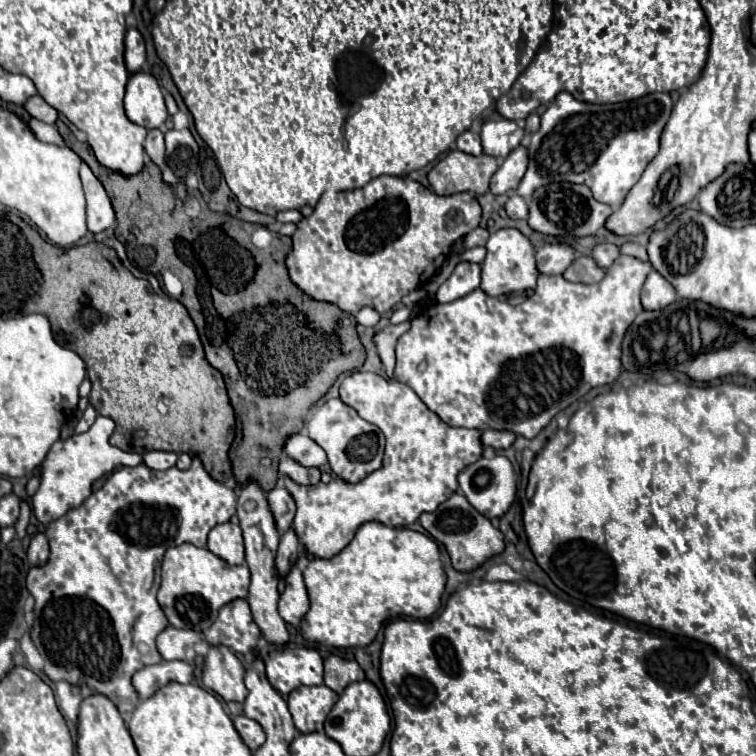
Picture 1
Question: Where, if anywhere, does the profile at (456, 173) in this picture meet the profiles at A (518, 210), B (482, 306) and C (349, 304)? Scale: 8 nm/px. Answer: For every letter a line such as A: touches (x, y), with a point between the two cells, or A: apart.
A: apart
B: apart
C: touches (446, 195)

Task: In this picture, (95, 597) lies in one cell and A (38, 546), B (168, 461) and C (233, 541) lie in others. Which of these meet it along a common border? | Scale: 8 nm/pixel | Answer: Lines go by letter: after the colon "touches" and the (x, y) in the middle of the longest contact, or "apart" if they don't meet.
A: touches (48, 549)
B: touches (157, 469)
C: touches (214, 526)

